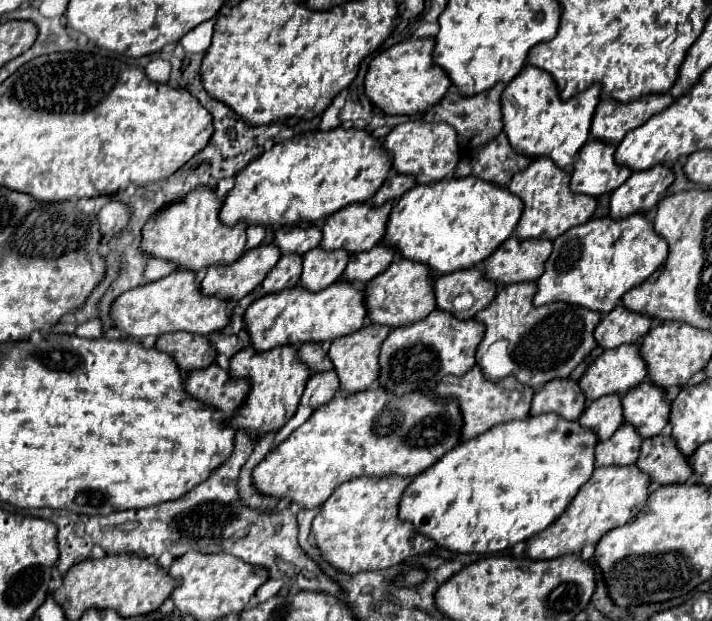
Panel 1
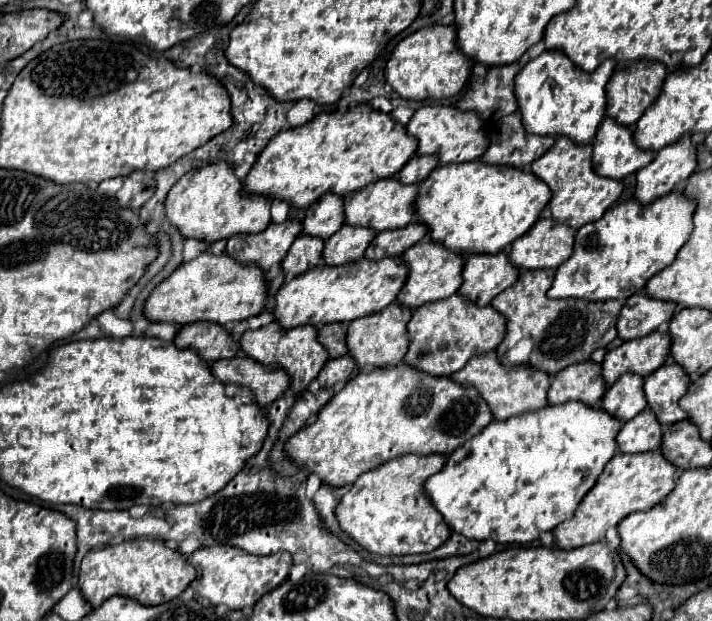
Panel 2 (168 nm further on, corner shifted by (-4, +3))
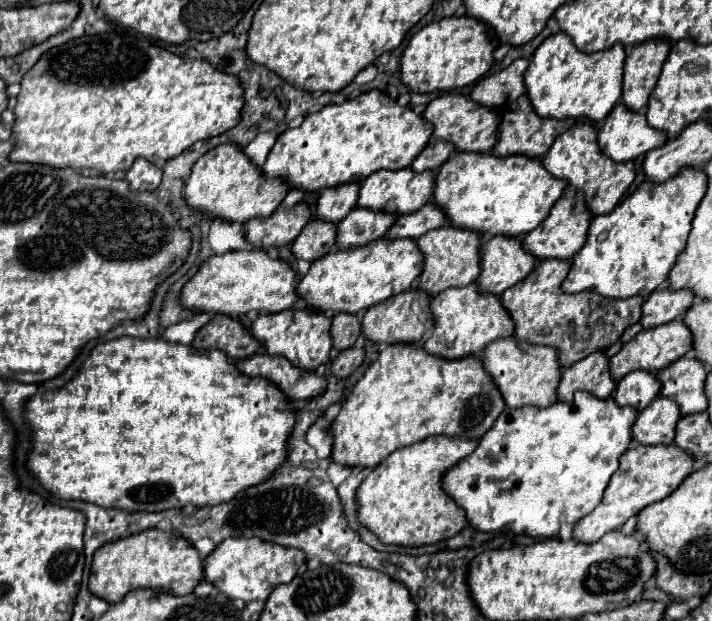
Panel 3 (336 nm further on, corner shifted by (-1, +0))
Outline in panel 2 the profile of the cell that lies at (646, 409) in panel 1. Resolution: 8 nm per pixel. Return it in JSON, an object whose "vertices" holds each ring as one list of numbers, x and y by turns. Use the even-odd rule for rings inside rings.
{"vertices":[[669,362,645,378,645,396,649,408,657,414,663,426,685,420,687,412,679,406,679,400,689,388,689,374,675,362]]}

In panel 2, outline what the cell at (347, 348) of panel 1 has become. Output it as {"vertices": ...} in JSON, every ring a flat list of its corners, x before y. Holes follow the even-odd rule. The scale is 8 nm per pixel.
{"vertices":[[399,302,389,304,383,308,383,312,363,316,361,320,355,320,347,328,347,346,349,346,349,356,355,358,357,366,361,370,371,370,371,368,381,368,381,366,395,366,403,360,403,352,407,352,407,322,411,320,413,310,405,308]]}

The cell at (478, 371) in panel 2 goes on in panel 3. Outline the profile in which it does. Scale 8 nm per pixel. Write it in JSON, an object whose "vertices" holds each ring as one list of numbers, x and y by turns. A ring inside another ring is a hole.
{"vertices":[[496,339,484,349,480,357,484,371,492,377,506,407,516,409,524,405,548,407,556,403,556,383,560,381,560,365,556,363,556,351,550,347,528,347,528,343,516,343,516,339]]}

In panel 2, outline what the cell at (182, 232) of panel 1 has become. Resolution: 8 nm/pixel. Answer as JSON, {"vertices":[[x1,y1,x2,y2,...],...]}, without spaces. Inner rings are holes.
{"vertices":[[215,162,187,172,167,194,167,218,185,238,201,238,217,242,235,234,257,234,271,222,271,198,259,194,243,194,243,182,237,178,231,164]]}

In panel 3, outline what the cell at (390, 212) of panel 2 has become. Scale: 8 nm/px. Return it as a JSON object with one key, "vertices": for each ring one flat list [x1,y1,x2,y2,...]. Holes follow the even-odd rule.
{"vertices":[[410,169,378,171,378,173,372,173,360,185,356,207,372,209,372,211,384,211,390,215,408,215,408,213,418,211,422,205,426,205,430,201,432,183,434,183,434,175,426,173,426,171,424,173,412,173]]}

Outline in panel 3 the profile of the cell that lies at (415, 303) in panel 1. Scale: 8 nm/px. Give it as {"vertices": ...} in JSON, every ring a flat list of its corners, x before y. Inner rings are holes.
{"vertices":[[448,225,422,235,418,239,418,249,424,255,424,271,418,277,416,289,428,295,438,295,446,289,466,287,474,283,476,271,480,271,476,267,476,247,480,247,480,239,476,239,476,235,468,235,468,231,452,231]]}

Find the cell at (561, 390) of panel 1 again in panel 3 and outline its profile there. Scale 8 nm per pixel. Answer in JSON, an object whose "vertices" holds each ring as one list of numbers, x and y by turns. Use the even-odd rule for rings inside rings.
{"vertices":[[596,351,596,355,588,355,588,359,582,359,580,363,574,363,562,373,560,385,558,385,558,401,572,401,572,395,576,391,586,391,598,399,606,399,612,395,616,383,612,383,612,377,608,375,608,357,602,351]]}

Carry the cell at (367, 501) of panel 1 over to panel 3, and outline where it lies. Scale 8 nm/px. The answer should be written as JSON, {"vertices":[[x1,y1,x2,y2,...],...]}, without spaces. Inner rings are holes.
{"vertices":[[432,437,424,443,396,449,396,453,388,455,376,469,372,469,356,489,358,521,386,545,422,547,454,537,466,527,466,519,464,511,460,511,442,491,440,479,446,469,470,455,476,449,476,443,476,439]]}

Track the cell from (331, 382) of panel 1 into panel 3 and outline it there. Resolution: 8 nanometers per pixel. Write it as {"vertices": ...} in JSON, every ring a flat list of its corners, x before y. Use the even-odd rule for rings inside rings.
{"vertices":[[350,347,346,351,342,351,334,361,332,361,332,375,338,379,346,379,348,375,352,375,352,371,364,361,364,349,356,349]]}

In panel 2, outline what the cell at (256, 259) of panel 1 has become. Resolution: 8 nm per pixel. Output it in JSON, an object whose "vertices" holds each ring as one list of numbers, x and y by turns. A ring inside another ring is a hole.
{"vertices":[[299,220,269,224,269,228,265,228,259,234,231,236,227,240,225,252,243,264,255,262,263,270,269,270,271,264,281,262,285,258,285,252,291,248,291,244,301,234,301,230,303,228]]}

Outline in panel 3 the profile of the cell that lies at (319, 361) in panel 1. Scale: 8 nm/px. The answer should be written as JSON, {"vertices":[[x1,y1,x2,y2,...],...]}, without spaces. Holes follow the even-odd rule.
{"vertices":[[334,315,330,325,332,347,336,351,350,349,360,337,360,321,356,315]]}

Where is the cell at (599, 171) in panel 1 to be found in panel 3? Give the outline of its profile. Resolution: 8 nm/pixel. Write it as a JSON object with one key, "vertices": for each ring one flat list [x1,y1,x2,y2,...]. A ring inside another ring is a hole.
{"vertices":[[620,103,608,113,608,119,604,119,598,131,600,151,616,163,634,161,664,143,664,135,644,123,644,113,632,115,632,111,624,111]]}

